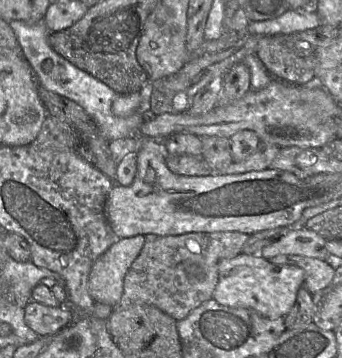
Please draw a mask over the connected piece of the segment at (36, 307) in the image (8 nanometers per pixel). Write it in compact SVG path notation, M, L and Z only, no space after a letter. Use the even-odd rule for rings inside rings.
M34 300L24 308L24 321L40 337L55 335L75 318L68 307L50 307Z

